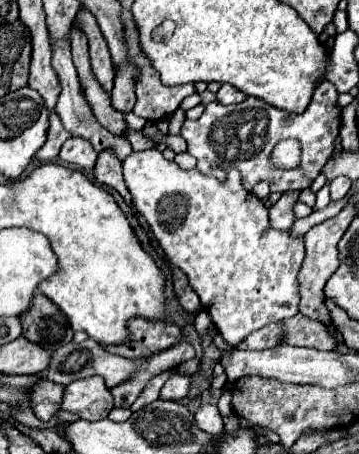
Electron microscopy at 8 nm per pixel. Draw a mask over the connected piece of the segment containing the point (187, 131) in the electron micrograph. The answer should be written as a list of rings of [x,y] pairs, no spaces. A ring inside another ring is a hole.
[[[313,93],[307,109],[303,113],[289,113],[277,109],[257,97],[247,97],[237,105],[221,105],[213,101],[205,107],[203,115],[197,121],[185,121],[181,135],[187,141],[187,151],[197,159],[197,169],[207,175],[215,175],[217,181],[225,181],[225,169],[237,167],[243,177],[243,187],[251,187],[259,181],[269,181],[271,191],[291,191],[307,189],[315,177],[321,173],[321,167],[333,155],[335,139],[341,129],[341,109],[333,95],[321,97],[323,93]],[[281,139],[297,139],[301,143],[301,163],[293,169],[275,167],[271,159],[273,147]],[[211,163],[219,163],[225,169],[213,169]]]

